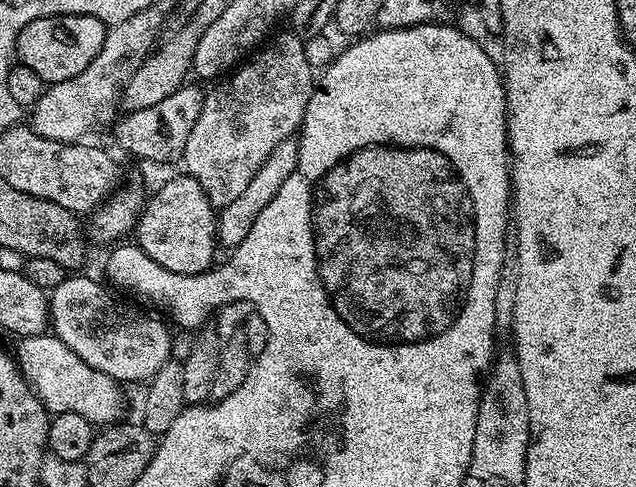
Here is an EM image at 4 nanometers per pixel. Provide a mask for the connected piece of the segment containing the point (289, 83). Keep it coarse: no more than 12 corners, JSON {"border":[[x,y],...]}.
{"border":[[267,39],[212,91],[183,173],[217,208],[304,123],[305,39]]}

